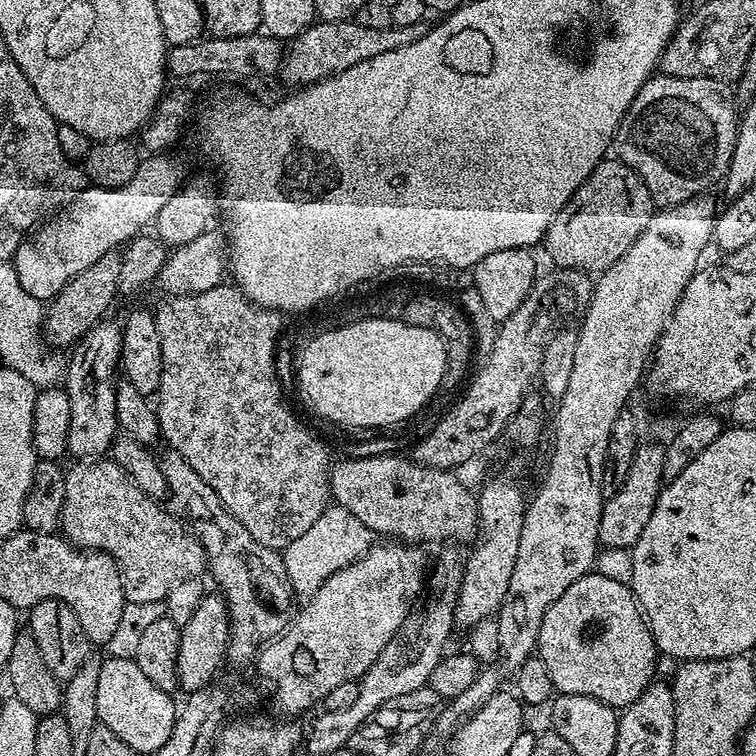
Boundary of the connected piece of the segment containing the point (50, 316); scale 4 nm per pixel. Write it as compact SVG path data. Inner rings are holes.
M119 251L104 252L101 256L99 253L92 264L86 266L86 270L74 274L74 278L70 278L68 283L62 286L59 294L47 301L42 331L51 347L57 350L71 349L95 324L99 324L109 315L108 307L120 292L118 286L118 274L122 270L120 257Z

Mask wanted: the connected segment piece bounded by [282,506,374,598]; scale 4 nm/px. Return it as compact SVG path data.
M330 506L320 515L318 522L314 522L314 526L306 530L306 534L294 538L290 546L282 549L293 593L300 595L301 592L301 597L304 598L311 596L318 590L318 586L322 586L322 582L326 582L326 578L330 578L330 574L350 566L359 556L363 556L373 543L374 533L359 518L354 518L350 510Z

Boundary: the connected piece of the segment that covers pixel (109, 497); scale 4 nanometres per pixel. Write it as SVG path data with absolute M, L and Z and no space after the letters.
M93 458L87 462L73 463L73 468L70 467L65 471L64 481L66 482L66 498L62 506L62 514L60 515L59 531L63 537L72 545L81 549L96 549L100 552L105 552L110 558L116 560L117 566L123 573L124 584L124 599L127 603L134 602L154 602L161 603L166 594L170 594L170 589L176 585L177 582L182 582L182 578L194 578L195 576L203 577L206 572L206 561L204 559L204 551L202 546L188 531L183 520L172 515L171 511L161 501L152 500L146 494L142 494L142 490L138 490L138 486L134 486L134 482L126 474L126 470L122 470L111 458Z

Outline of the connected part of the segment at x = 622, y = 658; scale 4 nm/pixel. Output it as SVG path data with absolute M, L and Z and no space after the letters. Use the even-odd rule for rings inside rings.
M596 575L578 578L578 582L574 582L574 586L570 586L562 598L558 598L558 602L550 605L542 618L536 647L542 662L546 662L546 671L550 673L550 682L557 693L598 698L598 702L623 710L633 704L642 690L652 683L658 649L631 587L627 583L619 584L612 576Z

